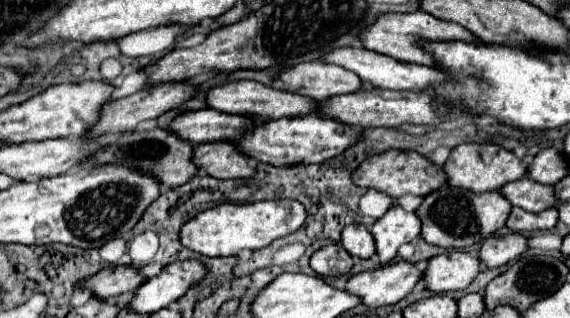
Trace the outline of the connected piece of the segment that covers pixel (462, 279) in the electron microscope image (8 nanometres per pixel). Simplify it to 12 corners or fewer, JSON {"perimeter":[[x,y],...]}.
{"perimeter":[[471,253],[431,257],[423,283],[433,293],[465,289],[481,271]]}

